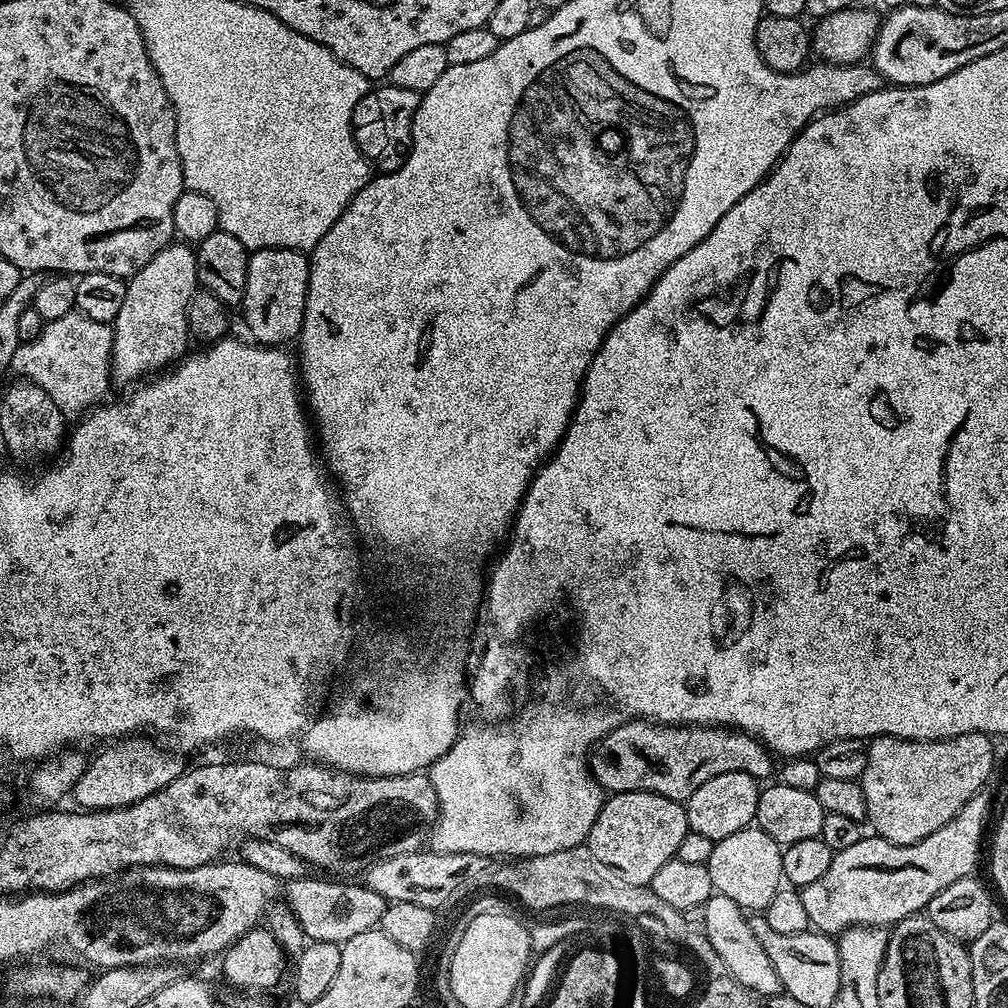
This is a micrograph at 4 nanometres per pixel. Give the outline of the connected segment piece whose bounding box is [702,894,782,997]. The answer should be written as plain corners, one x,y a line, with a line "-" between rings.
713,894
705,902
702,909
704,915
703,935
708,937
710,946
718,950
718,958
722,958
728,975
733,976
744,988
749,988
751,992
758,996
770,997
781,995
782,989
780,979
770,962
766,958
766,950
762,950
762,942
750,930
748,925
748,916
730,898

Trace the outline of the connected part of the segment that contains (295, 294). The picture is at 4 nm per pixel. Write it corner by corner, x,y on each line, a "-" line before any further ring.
260,248
249,255
246,290
240,311
255,343
277,347
299,337
308,297
308,261
305,253
293,248

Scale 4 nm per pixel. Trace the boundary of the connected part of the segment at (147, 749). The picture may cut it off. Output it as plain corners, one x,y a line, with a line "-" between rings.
120,738
109,743
108,748
101,756
96,756
87,761
87,768
78,782
71,790
71,799
76,799
81,809
103,810
106,808
125,808
131,804
137,804
139,800
145,800
153,796
158,790
162,790
174,778
178,778
186,770
183,755
171,756
163,752
157,741
140,740
144,738

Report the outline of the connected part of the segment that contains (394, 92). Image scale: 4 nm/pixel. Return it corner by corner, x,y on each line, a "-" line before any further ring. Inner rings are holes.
385,83
383,86
373,87
361,98
358,106
354,106
352,137
373,169
381,173
394,172
404,165
408,149
412,147
412,123
420,98
419,92
402,90
398,86

